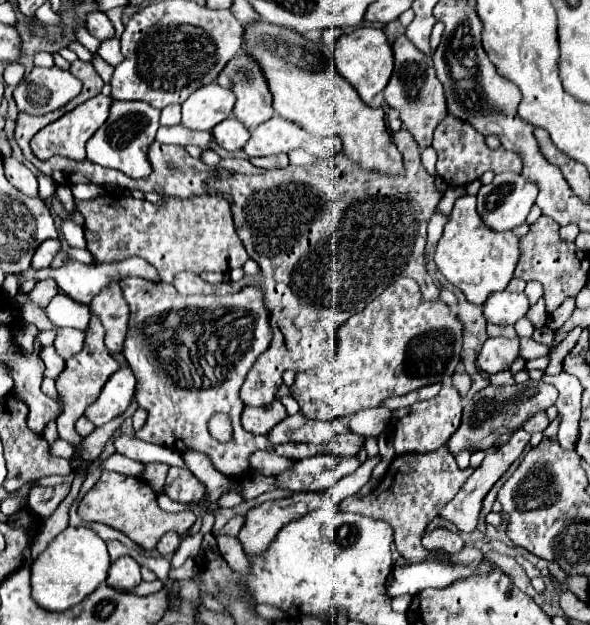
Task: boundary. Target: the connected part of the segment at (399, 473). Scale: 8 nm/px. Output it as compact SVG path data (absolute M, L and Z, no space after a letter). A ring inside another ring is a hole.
M441 446L433 452L411 452L399 454L389 464L385 476L377 484L377 488L367 496L351 496L341 502L343 512L357 512L363 516L375 516L389 522L395 530L395 546L403 558L409 562L423 562L431 560L431 554L421 546L421 535L427 525L439 514L439 510L455 498L459 488L467 482L473 474L473 466L461 470L449 452L447 446ZM357 502L371 502L371 504L357 504Z

